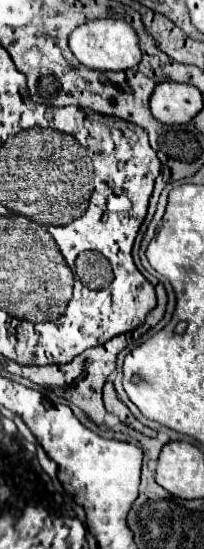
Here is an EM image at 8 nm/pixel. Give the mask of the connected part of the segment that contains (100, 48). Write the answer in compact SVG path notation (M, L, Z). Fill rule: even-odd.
M94 19L84 23L70 35L70 49L82 65L96 71L126 71L142 59L134 29L122 19Z

